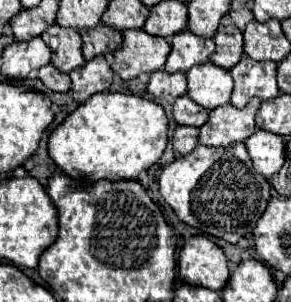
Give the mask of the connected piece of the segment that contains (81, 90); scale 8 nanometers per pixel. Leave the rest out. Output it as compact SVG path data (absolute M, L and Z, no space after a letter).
M104 55L86 61L76 71L70 71L72 93L76 103L84 103L88 97L100 91L108 91L112 85L112 69Z

